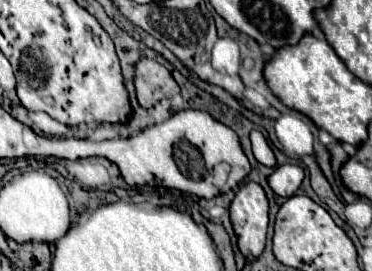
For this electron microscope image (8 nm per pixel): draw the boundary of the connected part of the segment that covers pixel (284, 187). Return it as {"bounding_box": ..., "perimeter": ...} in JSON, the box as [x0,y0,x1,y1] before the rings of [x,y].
{"bounding_box":[268,164,304,198],"perimeter":[[[282,164],[282,166],[276,166],[274,172],[268,176],[268,184],[274,190],[274,194],[282,198],[290,198],[300,188],[302,178],[304,178],[304,170],[300,166]]]}

